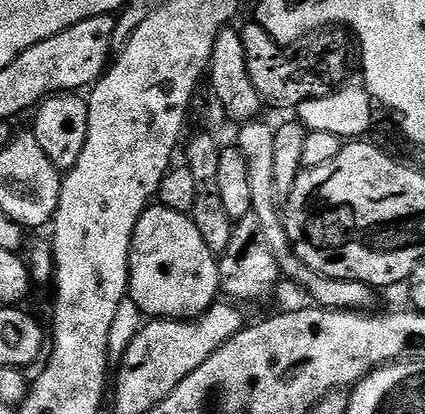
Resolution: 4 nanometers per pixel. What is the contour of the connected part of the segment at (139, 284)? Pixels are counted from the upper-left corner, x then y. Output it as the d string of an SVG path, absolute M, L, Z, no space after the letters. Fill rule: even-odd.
M158 203L143 214L131 240L129 299L151 319L194 319L206 313L220 296L219 263L205 247L190 216Z

